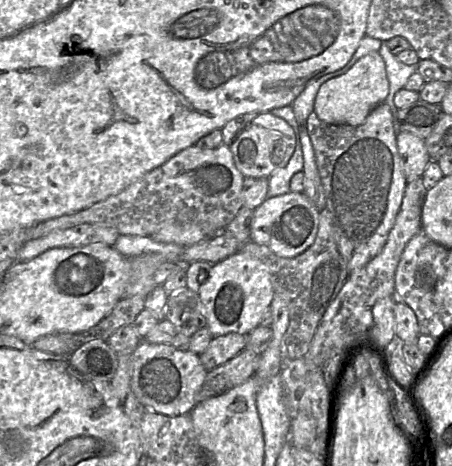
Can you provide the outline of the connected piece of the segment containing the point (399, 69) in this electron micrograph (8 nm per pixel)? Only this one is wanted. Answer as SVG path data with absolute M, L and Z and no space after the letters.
M382 42L378 52L385 62L387 78L389 81L389 94L384 102L387 103L393 114L394 128L397 135L401 130L399 128L397 116L399 109L395 106L394 96L399 90L405 87L410 76L417 73L418 64L410 66L401 63L396 56L390 52L386 42Z

